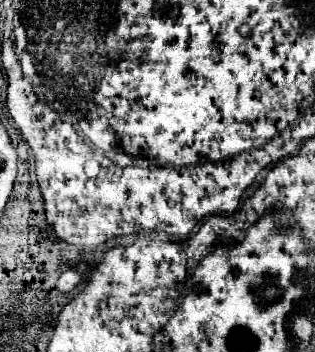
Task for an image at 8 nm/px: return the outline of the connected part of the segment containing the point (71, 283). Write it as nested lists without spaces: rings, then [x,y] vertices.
[[[70,268],[70,270],[62,272],[62,276],[58,280],[58,290],[60,292],[72,292],[78,284],[80,284],[80,274],[76,272],[76,268]]]

